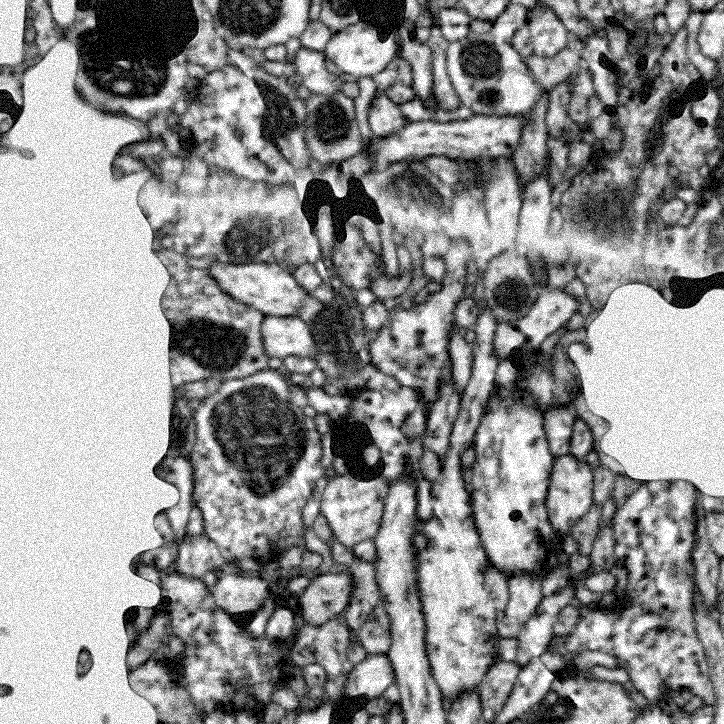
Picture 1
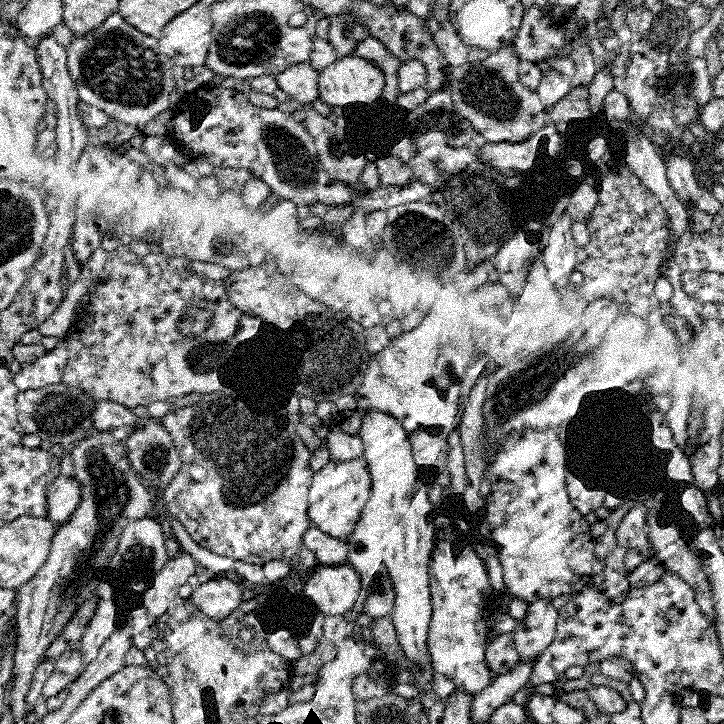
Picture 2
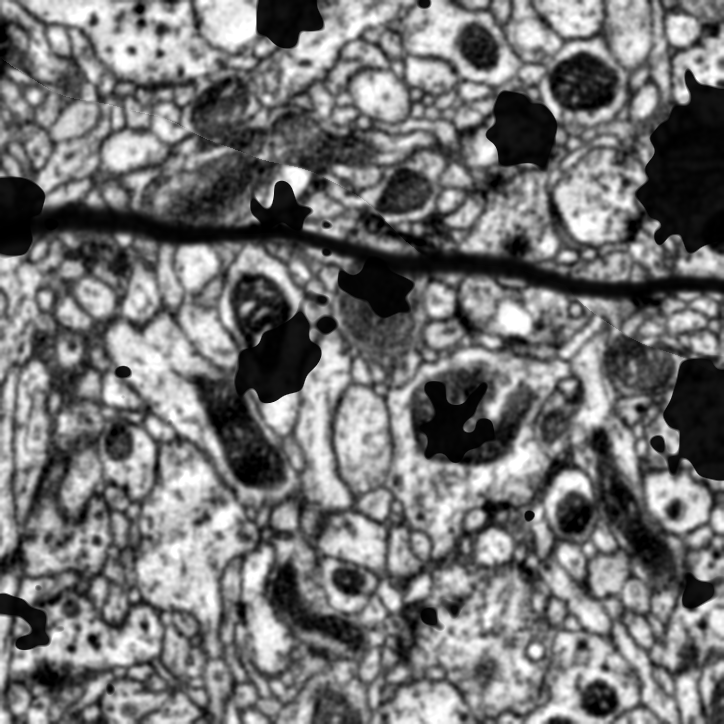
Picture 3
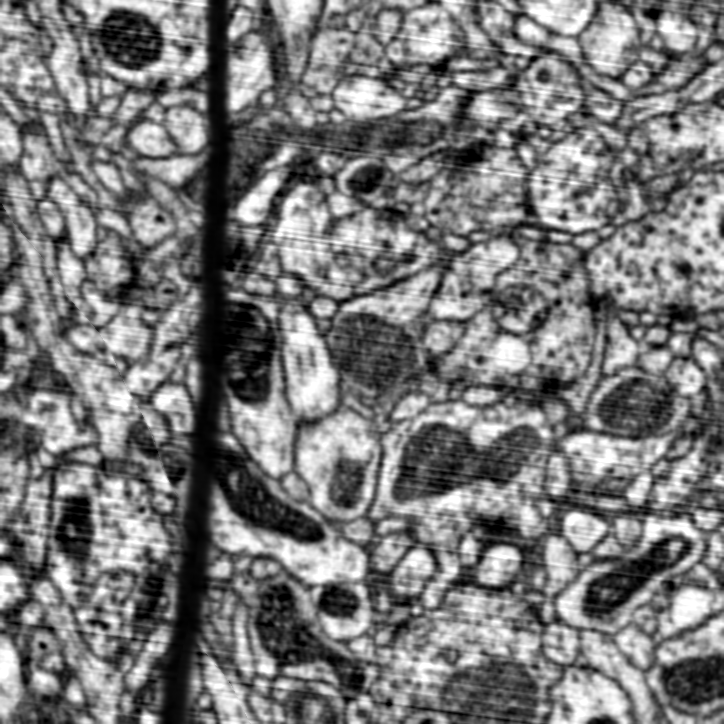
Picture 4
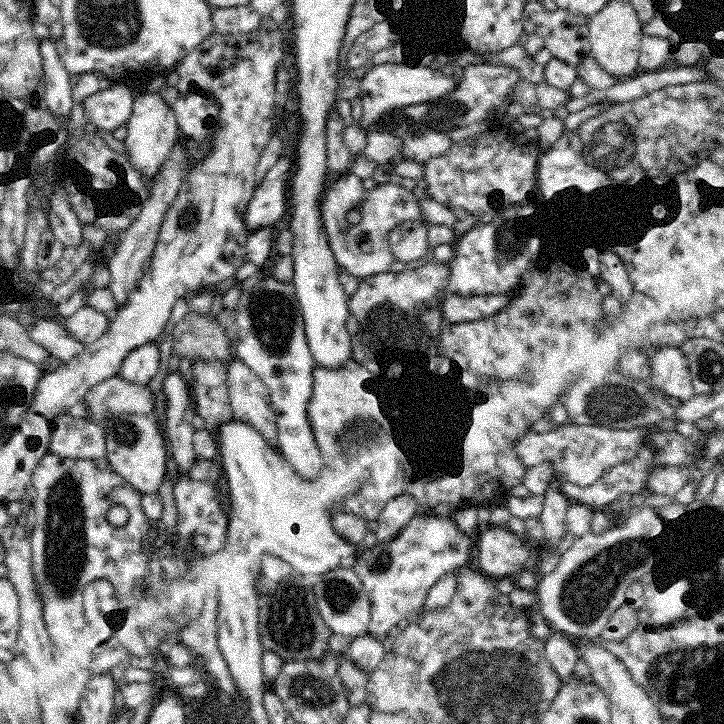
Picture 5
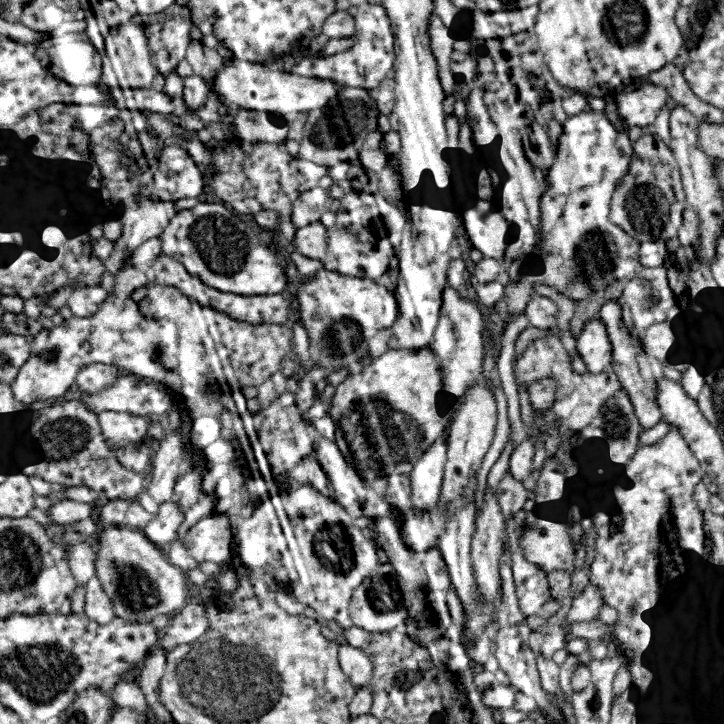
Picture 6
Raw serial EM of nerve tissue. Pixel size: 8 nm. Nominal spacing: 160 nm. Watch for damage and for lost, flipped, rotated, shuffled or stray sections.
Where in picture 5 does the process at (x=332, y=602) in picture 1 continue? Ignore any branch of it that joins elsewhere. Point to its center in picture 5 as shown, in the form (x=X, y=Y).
(x=267, y=496)

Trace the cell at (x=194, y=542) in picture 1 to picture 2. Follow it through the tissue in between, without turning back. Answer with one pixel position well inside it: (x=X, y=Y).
(x=177, y=570)

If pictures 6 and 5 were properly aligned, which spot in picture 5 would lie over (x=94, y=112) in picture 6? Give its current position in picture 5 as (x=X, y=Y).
(x=639, y=106)

